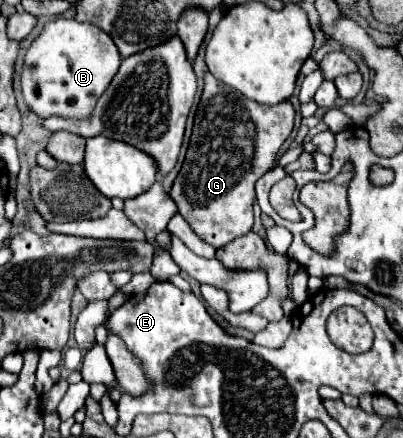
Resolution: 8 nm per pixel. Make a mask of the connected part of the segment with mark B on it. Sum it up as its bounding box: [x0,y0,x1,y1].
[22,19,120,119]

